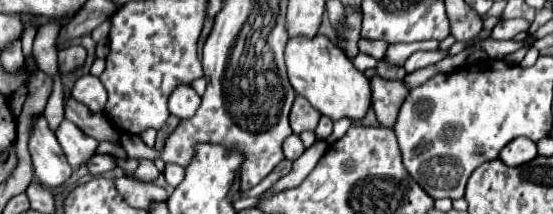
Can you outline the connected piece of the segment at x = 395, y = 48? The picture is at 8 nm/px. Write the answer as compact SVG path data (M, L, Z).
M427 40L427 42L413 42L413 44L393 44L387 48L383 60L387 66L403 66L405 60L417 52L417 50L437 50L439 40Z

